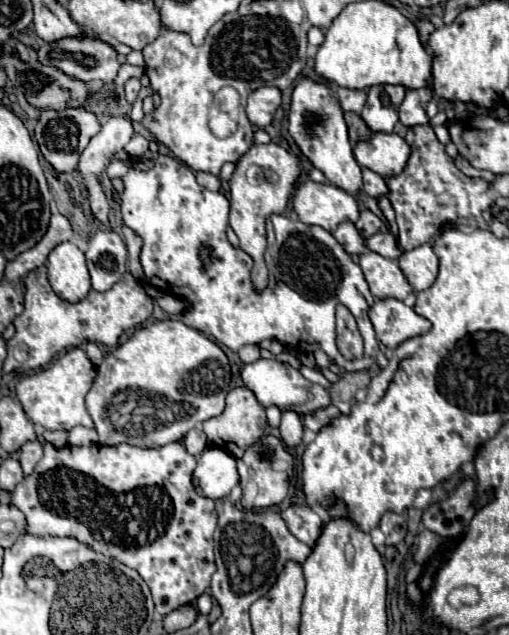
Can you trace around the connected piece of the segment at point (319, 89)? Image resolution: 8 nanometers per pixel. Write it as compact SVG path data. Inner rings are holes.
M303 77L295 85L291 93L291 107L289 107L289 133L297 141L301 153L313 163L313 167L321 169L325 177L337 187L341 187L343 191L357 195L361 187L361 167L355 161L355 155L347 137L343 109L327 83Z

